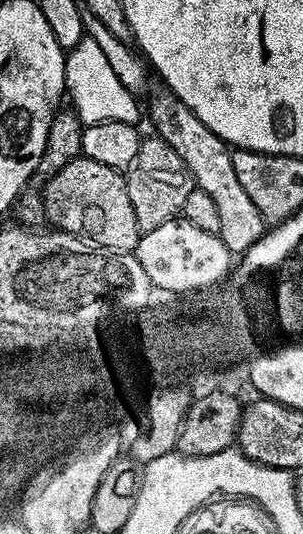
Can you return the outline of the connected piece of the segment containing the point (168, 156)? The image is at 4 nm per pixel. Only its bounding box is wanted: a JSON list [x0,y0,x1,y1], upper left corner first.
[125,135,195,233]

